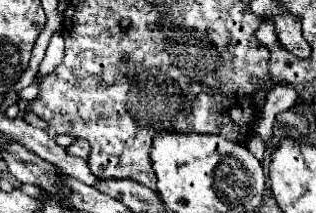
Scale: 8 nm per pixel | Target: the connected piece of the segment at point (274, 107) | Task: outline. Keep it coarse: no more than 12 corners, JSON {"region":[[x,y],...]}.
{"region":[[276,84],[264,106],[264,120],[256,132],[264,142],[272,136],[274,118],[294,106],[296,88]]}

